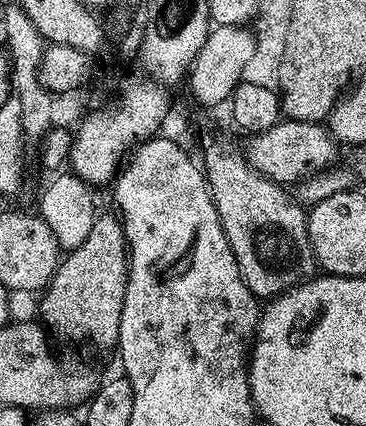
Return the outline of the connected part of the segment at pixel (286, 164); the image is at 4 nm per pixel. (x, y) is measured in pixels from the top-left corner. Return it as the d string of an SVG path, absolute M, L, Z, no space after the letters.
M280 119L273 127L248 136L246 140L245 156L251 168L284 187L294 186L305 177L332 168L337 161L337 142L331 136L330 128L323 123Z

